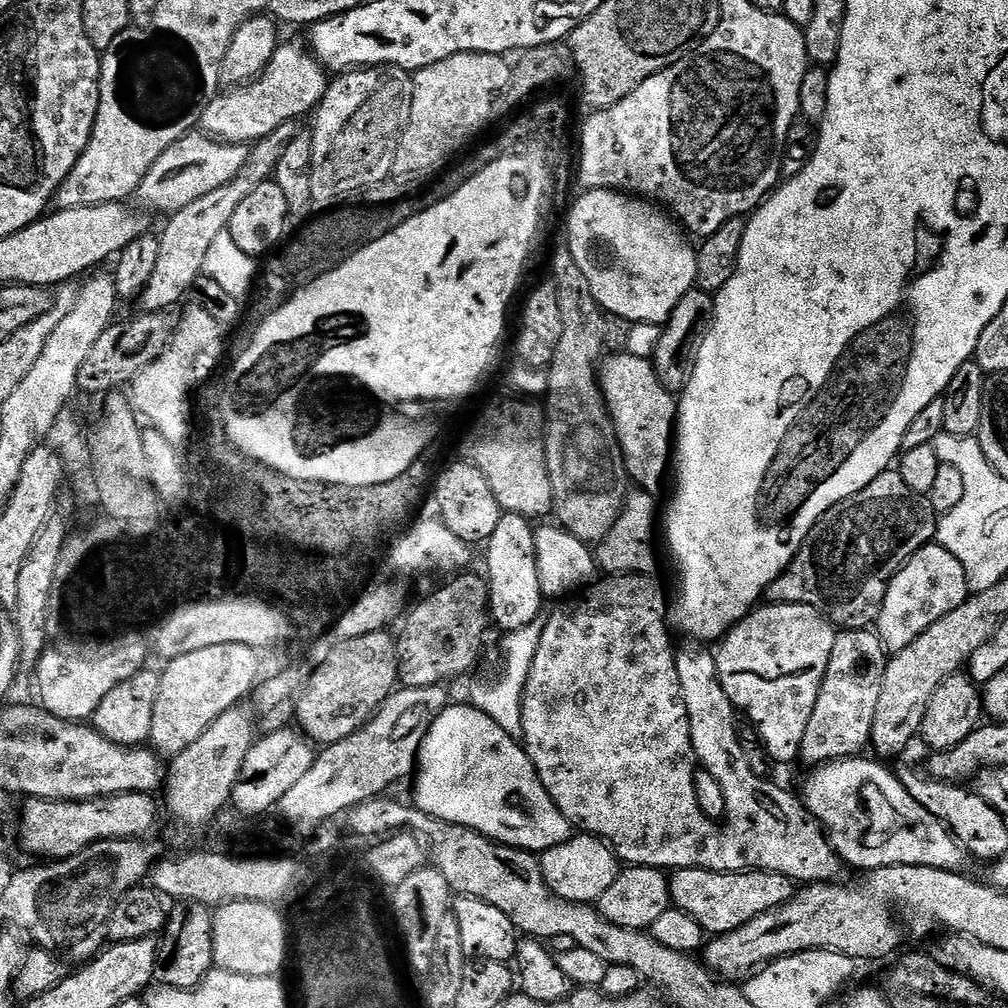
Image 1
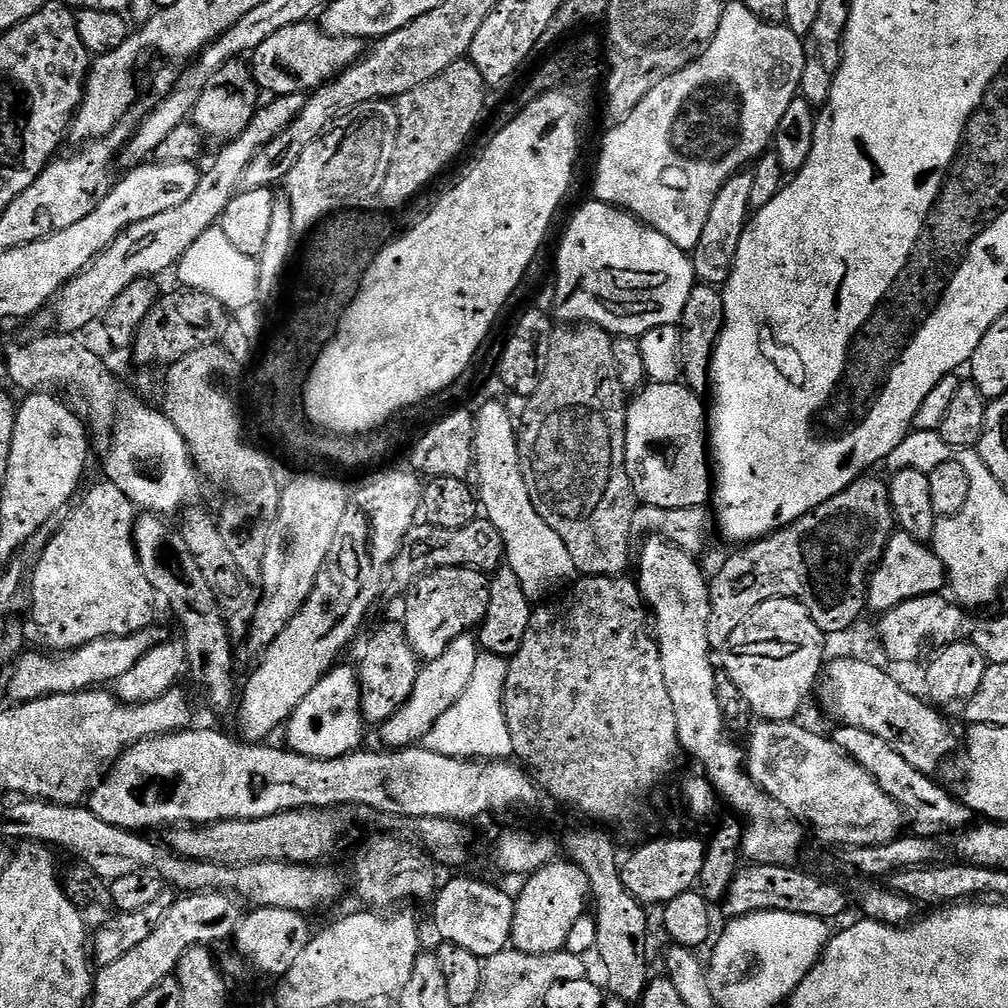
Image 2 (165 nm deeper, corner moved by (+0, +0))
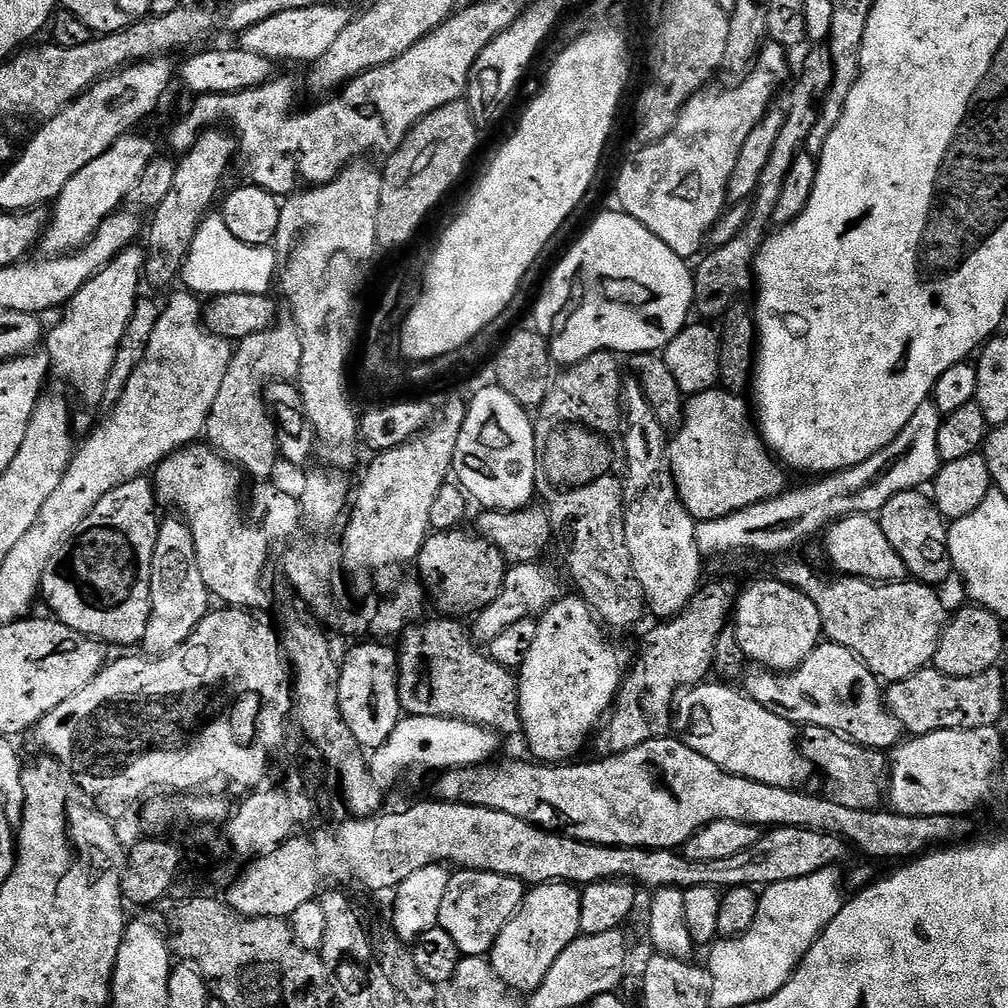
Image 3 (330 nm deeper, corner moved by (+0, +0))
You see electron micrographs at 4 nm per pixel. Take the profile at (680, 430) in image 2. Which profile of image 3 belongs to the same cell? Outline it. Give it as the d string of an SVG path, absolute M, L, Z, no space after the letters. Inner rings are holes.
M720 386L687 397L684 421L675 429L673 436L676 437L667 441L668 467L672 470L680 501L697 522L734 514L746 506L754 506L763 500L780 496L789 487L790 481L784 477L784 465L768 451L768 446L750 415L749 405L748 408L744 405L744 398L743 395L727 391Z

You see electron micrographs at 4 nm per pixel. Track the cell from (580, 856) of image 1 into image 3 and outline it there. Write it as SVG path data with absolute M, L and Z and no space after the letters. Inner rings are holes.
M538 884L529 887L515 916L506 922L490 953L492 969L503 984L520 994L539 987L560 954L581 935L581 889L575 884Z

